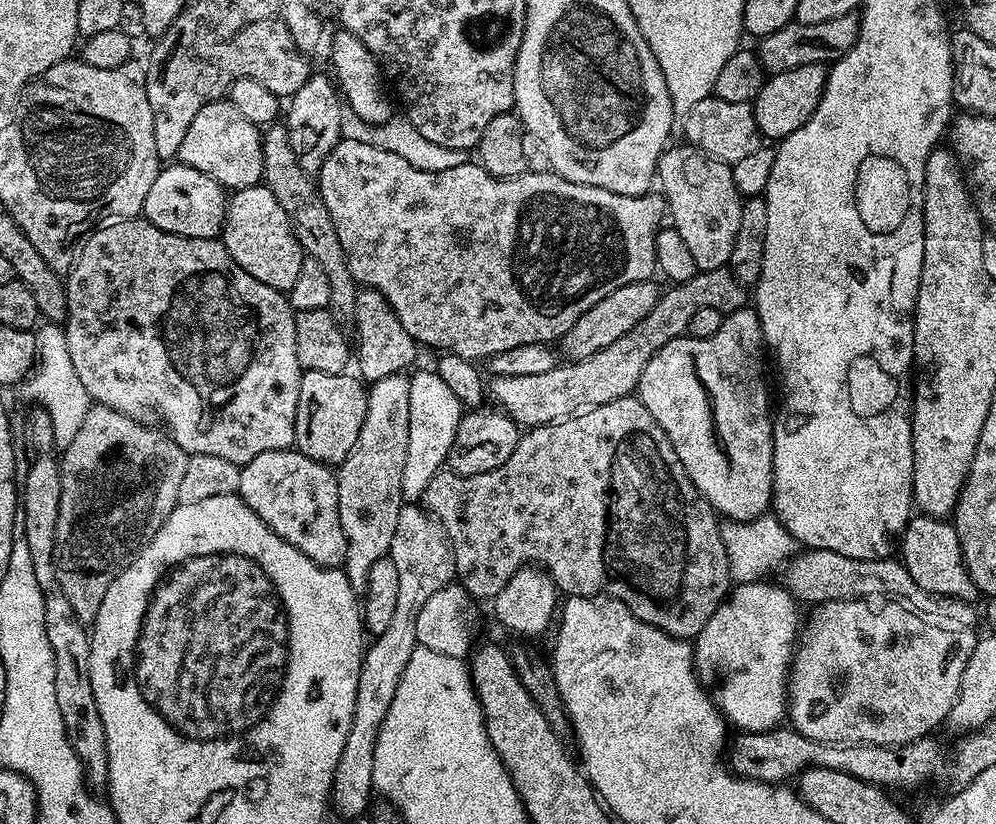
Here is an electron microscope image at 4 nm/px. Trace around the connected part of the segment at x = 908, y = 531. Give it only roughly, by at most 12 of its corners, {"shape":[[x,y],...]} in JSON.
{"shape":[[913,515],[898,556],[922,590],[977,599],[956,528]]}

